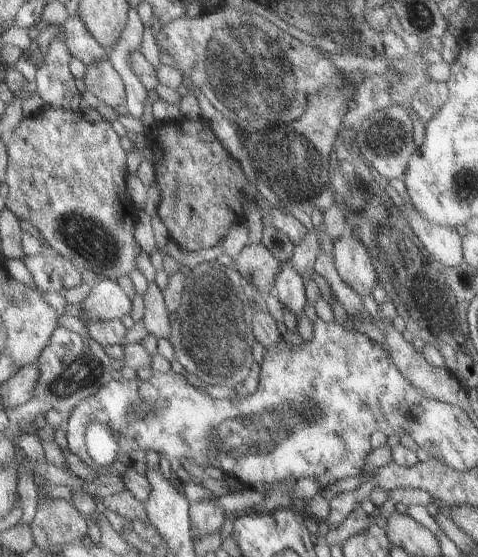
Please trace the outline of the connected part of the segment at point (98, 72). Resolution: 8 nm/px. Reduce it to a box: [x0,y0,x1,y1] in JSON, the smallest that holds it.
[82,60,125,109]

